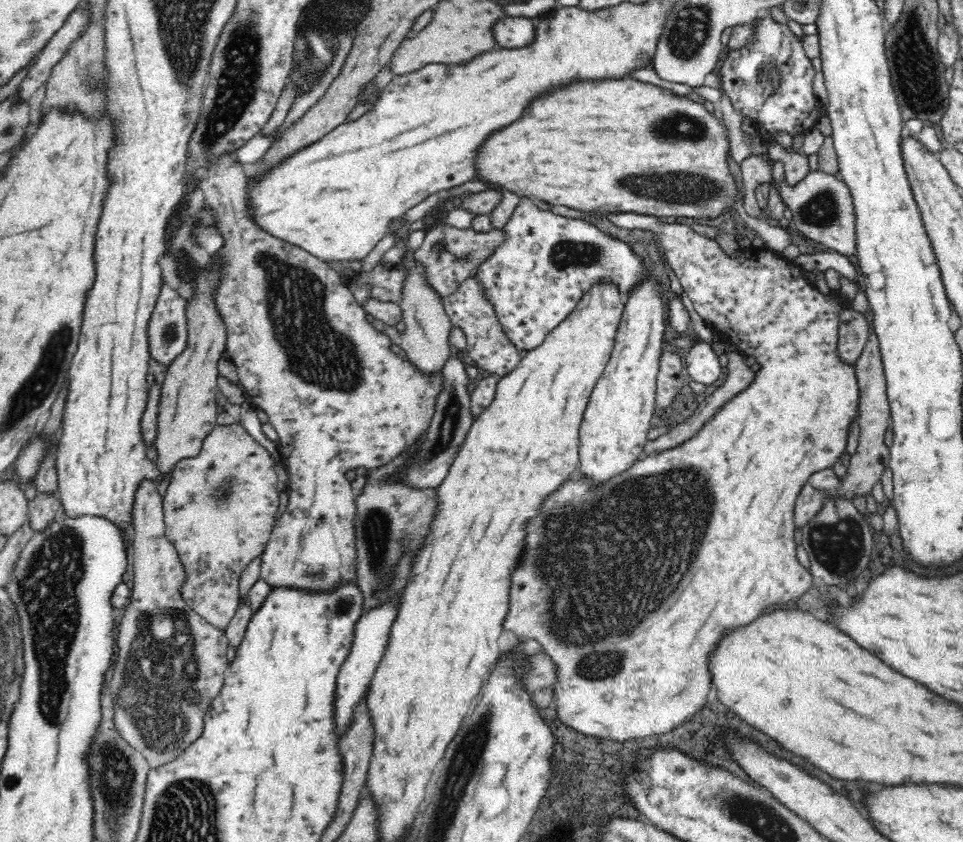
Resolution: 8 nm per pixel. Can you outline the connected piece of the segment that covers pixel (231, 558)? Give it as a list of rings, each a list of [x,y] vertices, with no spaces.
[[[236,422],[214,426],[204,438],[200,452],[178,461],[171,471],[170,482],[163,495],[164,534],[176,547],[184,567],[180,595],[190,609],[224,631],[241,608],[240,576],[249,563],[264,552],[278,518],[280,501],[276,476],[281,469],[266,448],[240,422]]]

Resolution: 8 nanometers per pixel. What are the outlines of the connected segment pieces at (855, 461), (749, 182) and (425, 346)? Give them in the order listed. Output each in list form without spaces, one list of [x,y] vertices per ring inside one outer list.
[[[870,332],[862,355],[854,364],[854,372],[858,383],[857,420],[859,423],[859,440],[856,452],[849,459],[849,467],[845,477],[841,477],[841,490],[850,498],[854,494],[871,492],[872,486],[880,480],[890,456],[890,449],[884,443],[884,432],[891,421],[889,400],[887,399],[887,380],[883,369],[883,360],[879,350],[876,333]]]
[[[749,156],[740,164],[741,177],[743,183],[742,206],[746,214],[756,218],[760,214],[760,206],[754,197],[754,188],[763,182],[769,182],[773,169],[770,169],[768,162],[758,156]]]
[[[400,214],[398,218],[394,218],[388,224],[388,233],[394,235],[396,246],[406,248],[401,262],[402,268],[406,269],[406,278],[404,278],[401,300],[398,303],[406,329],[402,332],[402,338],[398,338],[394,342],[402,347],[408,361],[417,366],[419,370],[438,372],[443,369],[443,364],[446,364],[446,361],[451,358],[449,334],[454,326],[446,313],[442,296],[428,285],[424,266],[413,257],[415,250],[407,248],[407,240],[412,231],[410,231],[411,223],[405,219],[404,215]]]

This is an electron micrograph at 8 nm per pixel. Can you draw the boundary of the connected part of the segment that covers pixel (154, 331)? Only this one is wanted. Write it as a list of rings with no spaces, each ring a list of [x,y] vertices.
[[[166,281],[162,284],[149,321],[149,354],[158,364],[168,368],[187,348],[188,300]]]

